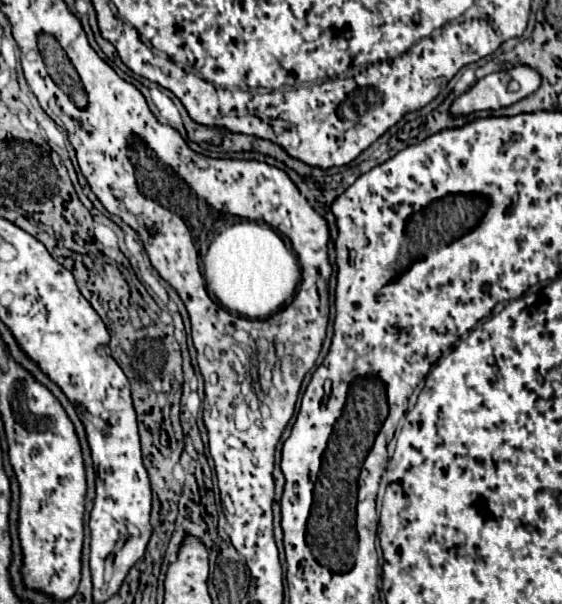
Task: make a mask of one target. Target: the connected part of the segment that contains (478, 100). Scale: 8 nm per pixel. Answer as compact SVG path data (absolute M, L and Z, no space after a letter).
M527 66L489 74L477 80L465 94L461 94L451 104L451 114L455 118L461 118L479 110L499 110L511 106L521 98L533 94L539 84L541 76Z

